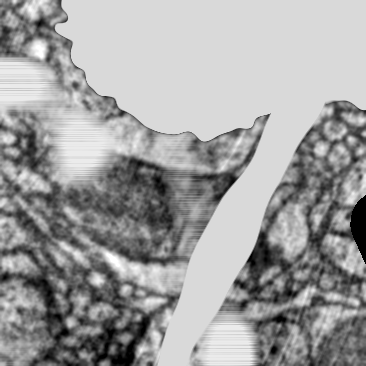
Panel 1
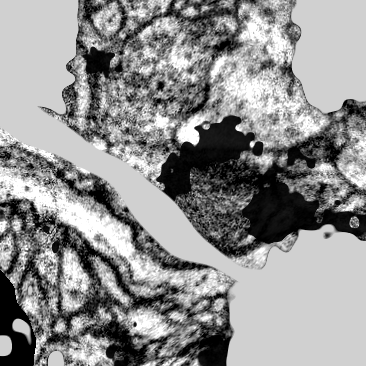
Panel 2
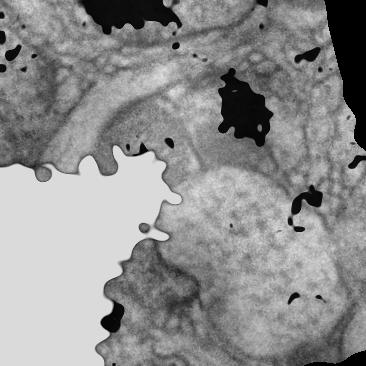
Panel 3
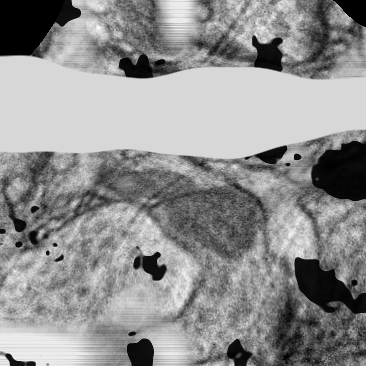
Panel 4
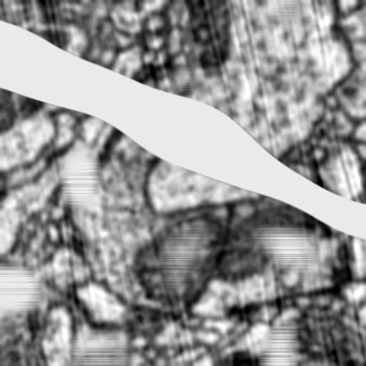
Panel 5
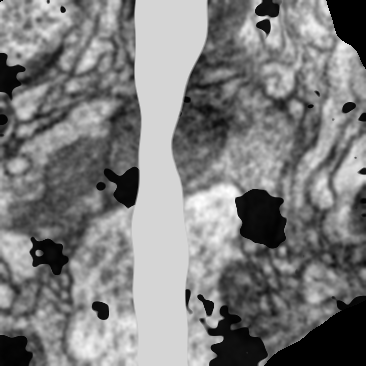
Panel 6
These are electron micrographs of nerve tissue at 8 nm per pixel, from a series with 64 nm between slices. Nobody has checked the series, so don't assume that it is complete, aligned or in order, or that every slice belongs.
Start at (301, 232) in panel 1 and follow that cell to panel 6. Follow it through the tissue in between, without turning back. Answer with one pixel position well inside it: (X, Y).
(19, 252)

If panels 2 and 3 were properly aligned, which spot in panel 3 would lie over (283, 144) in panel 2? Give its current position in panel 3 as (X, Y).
(212, 169)

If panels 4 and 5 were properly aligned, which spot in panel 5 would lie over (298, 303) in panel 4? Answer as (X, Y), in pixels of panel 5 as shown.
(71, 259)

